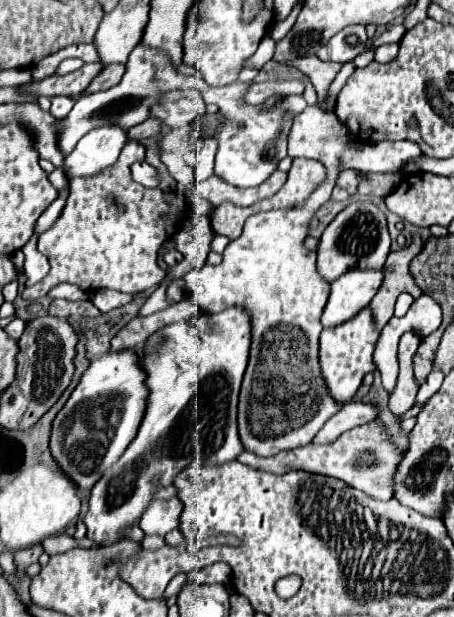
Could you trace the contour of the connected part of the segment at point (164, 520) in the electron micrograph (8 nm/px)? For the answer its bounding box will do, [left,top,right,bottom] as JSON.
[143,497,183,535]

